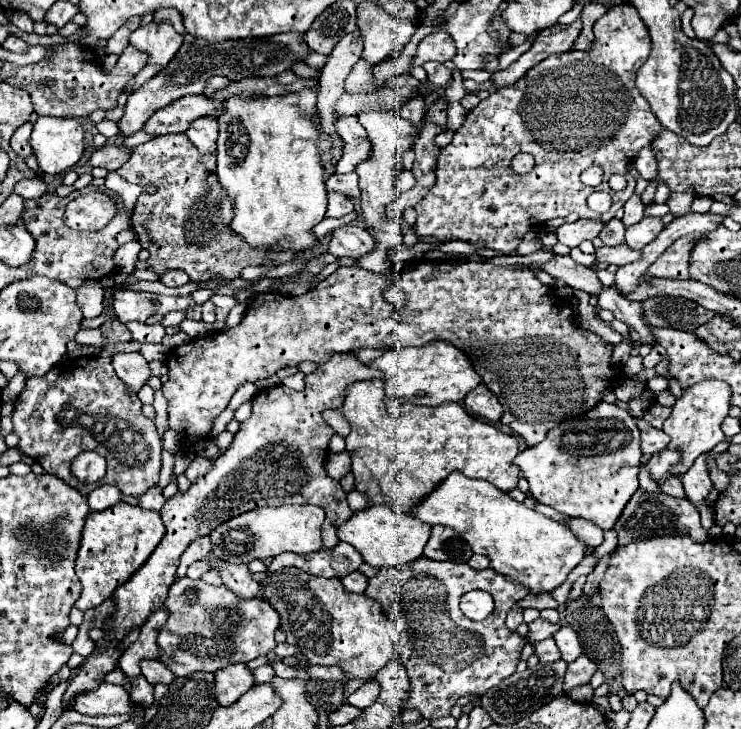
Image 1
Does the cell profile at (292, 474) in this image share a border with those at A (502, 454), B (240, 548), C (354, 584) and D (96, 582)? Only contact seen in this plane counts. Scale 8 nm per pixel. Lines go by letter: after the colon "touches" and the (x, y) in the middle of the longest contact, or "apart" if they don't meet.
A: touches (352, 383)
B: touches (282, 505)
C: apart
D: touches (149, 554)

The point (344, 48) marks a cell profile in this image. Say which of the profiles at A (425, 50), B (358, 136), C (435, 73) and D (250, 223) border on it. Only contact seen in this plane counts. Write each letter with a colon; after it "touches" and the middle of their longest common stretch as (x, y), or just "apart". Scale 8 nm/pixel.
A: apart
B: touches (335, 126)
C: apart
D: touches (316, 102)

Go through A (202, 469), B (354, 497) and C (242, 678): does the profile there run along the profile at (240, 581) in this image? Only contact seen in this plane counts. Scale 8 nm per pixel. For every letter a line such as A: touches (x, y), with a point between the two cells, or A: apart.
A: apart
B: apart
C: apart

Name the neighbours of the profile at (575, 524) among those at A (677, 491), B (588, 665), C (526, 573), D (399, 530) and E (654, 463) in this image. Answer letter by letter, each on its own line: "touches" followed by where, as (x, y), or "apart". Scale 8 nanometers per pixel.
A: apart
B: apart
C: touches (574, 535)
D: apart
E: apart

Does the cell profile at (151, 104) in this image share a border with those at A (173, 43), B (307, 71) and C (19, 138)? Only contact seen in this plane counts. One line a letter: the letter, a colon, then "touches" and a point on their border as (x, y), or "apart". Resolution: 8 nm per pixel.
A: touches (176, 51)
B: touches (296, 63)
C: apart

